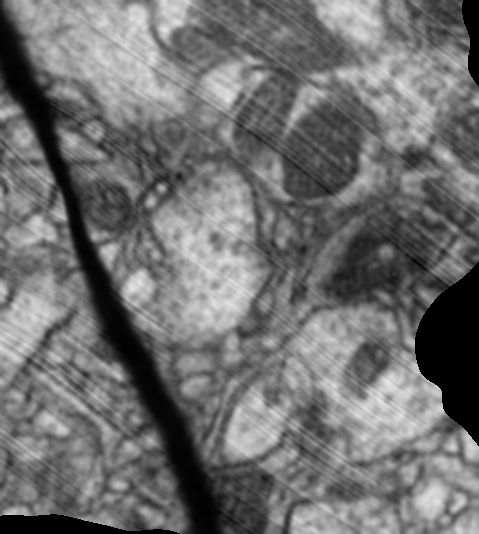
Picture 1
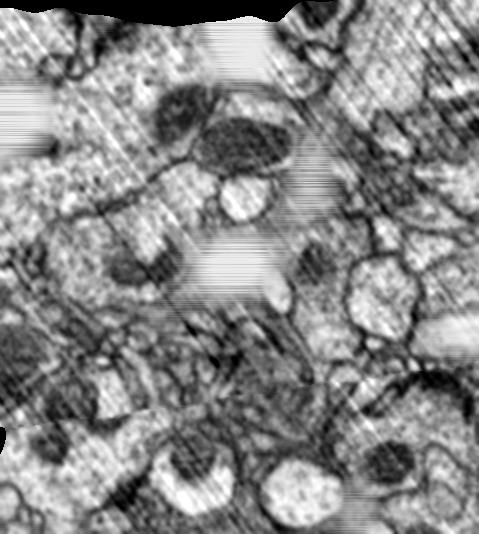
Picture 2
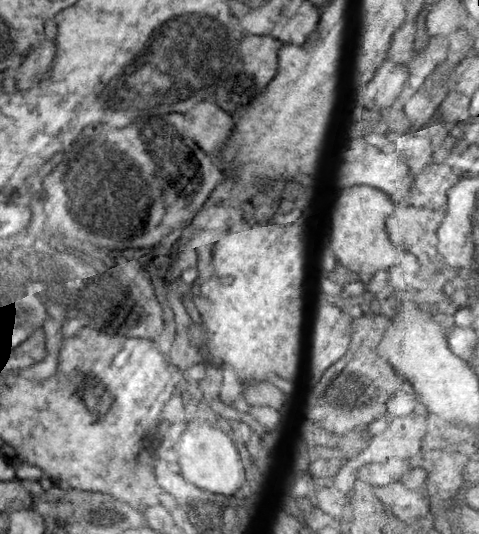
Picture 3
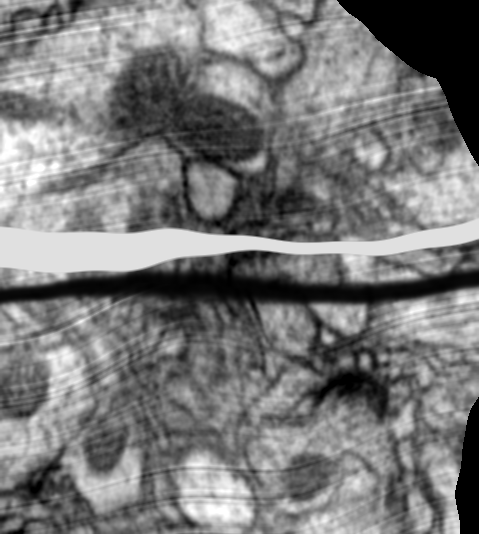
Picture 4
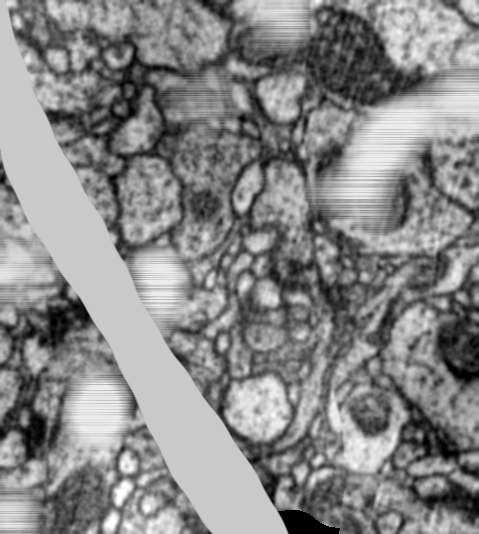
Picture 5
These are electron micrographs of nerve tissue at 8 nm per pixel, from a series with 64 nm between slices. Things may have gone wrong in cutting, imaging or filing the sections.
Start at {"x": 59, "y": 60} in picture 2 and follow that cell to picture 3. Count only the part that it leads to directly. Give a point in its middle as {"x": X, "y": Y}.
{"x": 40, "y": 61}

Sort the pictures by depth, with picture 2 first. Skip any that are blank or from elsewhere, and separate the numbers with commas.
2, 4, 5, 1, 3

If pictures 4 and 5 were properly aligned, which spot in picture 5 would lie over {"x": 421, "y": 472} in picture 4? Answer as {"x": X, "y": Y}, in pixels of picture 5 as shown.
{"x": 11, "y": 407}

